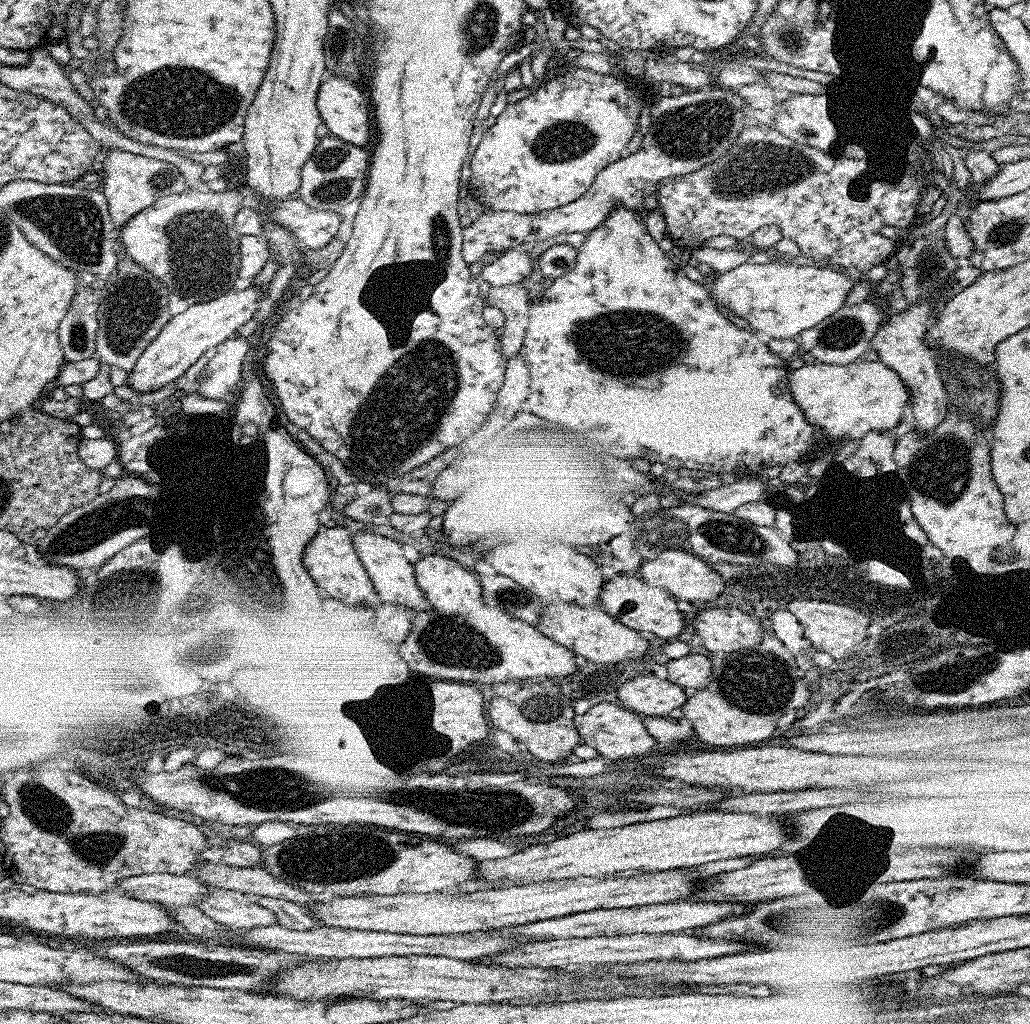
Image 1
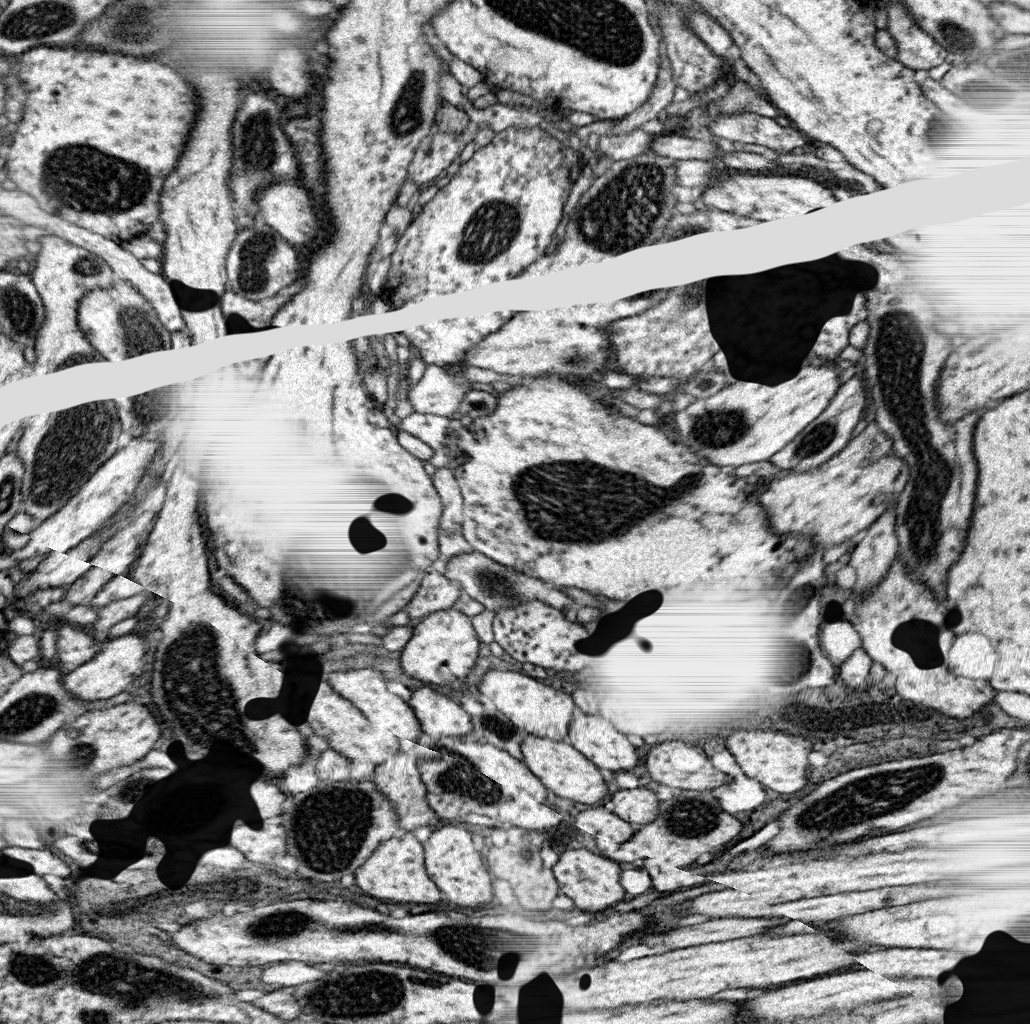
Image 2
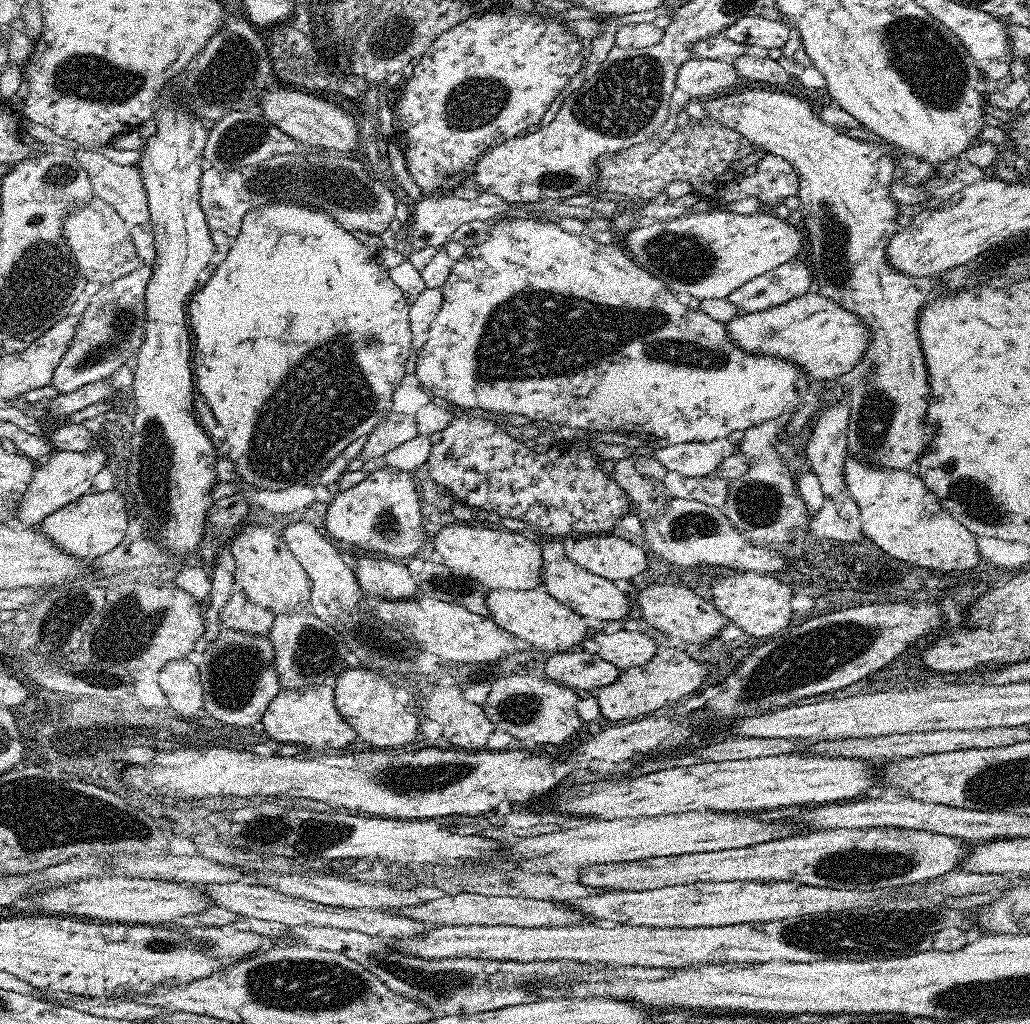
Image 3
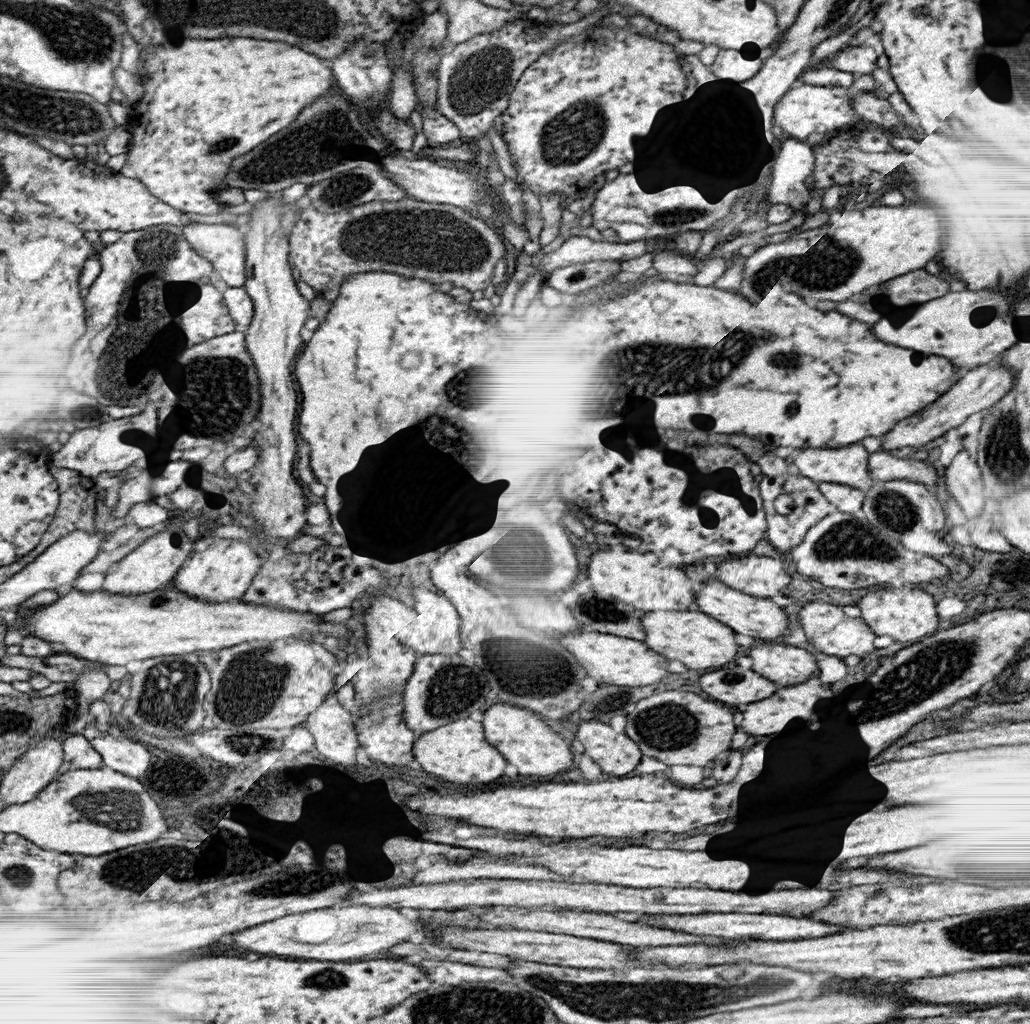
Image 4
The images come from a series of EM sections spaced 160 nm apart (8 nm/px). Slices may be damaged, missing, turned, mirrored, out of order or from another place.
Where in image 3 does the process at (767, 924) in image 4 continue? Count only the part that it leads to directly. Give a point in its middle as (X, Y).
(464, 908)

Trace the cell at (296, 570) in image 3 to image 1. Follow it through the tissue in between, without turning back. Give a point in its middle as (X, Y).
(329, 558)

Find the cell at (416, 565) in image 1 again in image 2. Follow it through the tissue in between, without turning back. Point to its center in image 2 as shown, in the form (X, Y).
(437, 715)

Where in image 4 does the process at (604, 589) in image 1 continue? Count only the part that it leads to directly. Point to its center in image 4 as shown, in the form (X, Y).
(755, 616)

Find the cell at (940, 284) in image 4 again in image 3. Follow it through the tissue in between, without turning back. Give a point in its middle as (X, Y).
(771, 289)

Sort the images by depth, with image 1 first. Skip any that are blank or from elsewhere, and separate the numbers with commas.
1, 2, 3, 4

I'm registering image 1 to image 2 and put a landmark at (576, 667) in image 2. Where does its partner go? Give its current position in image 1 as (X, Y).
(628, 538)

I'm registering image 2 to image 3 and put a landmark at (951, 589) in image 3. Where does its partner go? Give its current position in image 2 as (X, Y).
(984, 742)

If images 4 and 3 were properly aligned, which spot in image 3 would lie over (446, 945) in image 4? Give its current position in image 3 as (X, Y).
(291, 917)

